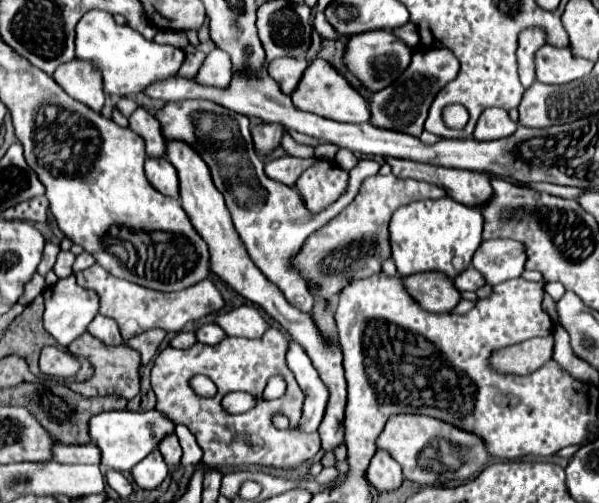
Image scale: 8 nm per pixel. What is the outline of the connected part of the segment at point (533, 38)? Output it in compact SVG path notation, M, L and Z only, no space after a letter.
M528 27L518 37L518 73L524 87L530 87L536 81L536 69L534 69L534 53L544 47L546 31L542 27Z

